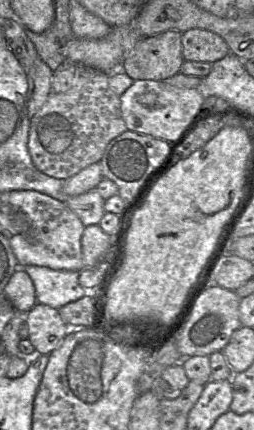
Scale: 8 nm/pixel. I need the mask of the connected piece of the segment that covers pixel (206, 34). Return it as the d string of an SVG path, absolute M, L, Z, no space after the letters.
M196 28L183 32L181 42L185 61L213 64L230 52L230 48L222 37L205 29Z

